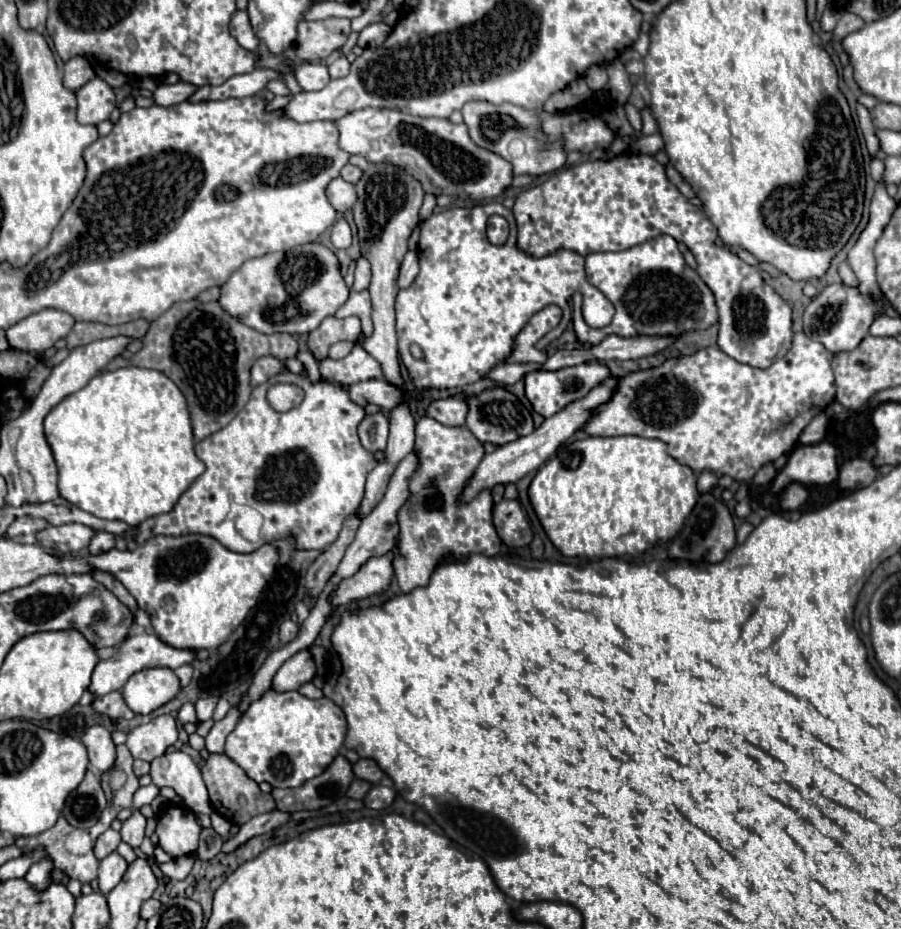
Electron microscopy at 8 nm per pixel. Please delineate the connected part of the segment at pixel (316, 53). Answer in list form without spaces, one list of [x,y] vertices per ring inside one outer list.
[[[327,18],[309,22],[303,20],[297,28],[299,36],[295,42],[295,54],[307,62],[327,58],[331,52],[339,50],[349,34],[351,34],[351,20],[349,18]]]

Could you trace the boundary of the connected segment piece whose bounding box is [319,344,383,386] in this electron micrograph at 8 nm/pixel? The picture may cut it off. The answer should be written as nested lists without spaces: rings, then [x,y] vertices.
[[[355,344],[351,354],[341,360],[325,358],[323,362],[319,362],[319,370],[323,380],[341,382],[345,386],[371,378],[383,378],[381,364],[373,360],[373,356],[369,356],[359,344]]]

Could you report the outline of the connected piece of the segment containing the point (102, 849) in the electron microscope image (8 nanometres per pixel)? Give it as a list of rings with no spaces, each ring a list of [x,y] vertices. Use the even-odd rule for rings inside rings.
[[[105,830],[99,838],[97,838],[97,842],[95,842],[95,858],[97,860],[101,860],[101,858],[105,858],[107,854],[111,854],[117,846],[119,846],[119,842],[121,842],[121,836],[119,836],[119,832],[115,832],[115,830]]]

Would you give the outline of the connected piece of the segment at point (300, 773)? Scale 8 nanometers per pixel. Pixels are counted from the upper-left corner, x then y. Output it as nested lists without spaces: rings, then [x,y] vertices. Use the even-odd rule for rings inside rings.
[[[269,688],[259,700],[251,702],[249,708],[239,718],[235,730],[227,736],[225,742],[225,754],[243,768],[243,772],[259,782],[267,782],[273,788],[297,788],[305,780],[311,780],[313,776],[319,776],[339,754],[343,746],[347,730],[347,720],[343,710],[329,698],[311,700],[299,692],[275,692]]]

